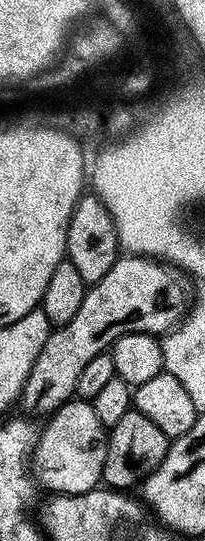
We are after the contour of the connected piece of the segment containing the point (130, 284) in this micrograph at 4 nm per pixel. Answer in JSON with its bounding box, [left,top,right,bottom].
[17,255,189,416]

